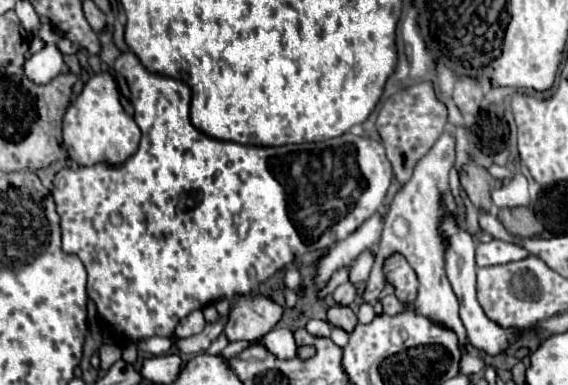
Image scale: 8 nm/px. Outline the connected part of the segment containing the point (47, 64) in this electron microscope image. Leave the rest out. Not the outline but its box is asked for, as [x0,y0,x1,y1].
[25,23,65,83]

